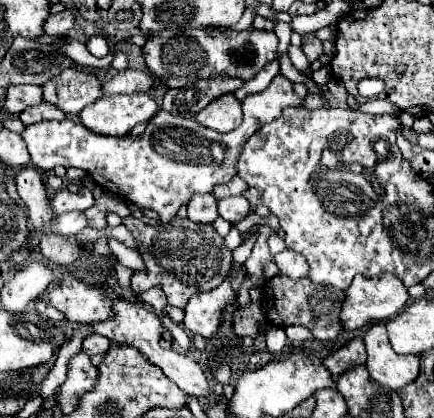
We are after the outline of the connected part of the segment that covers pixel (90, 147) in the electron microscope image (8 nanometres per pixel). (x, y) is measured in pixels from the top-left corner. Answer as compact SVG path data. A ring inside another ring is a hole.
M277 75L265 91L245 97L243 123L227 135L197 125L193 119L159 111L139 137L101 137L89 133L89 129L85 129L81 123L73 123L71 119L39 121L27 125L21 137L27 143L33 167L43 171L53 171L57 165L79 167L87 171L97 185L155 211L161 223L169 223L177 215L179 207L187 205L193 195L213 193L215 185L227 183L231 177L235 177L237 159L249 135L265 125L265 121L273 121L273 117L277 117L277 113L289 105L301 107L303 99L293 93L291 81L287 81L283 75Z

